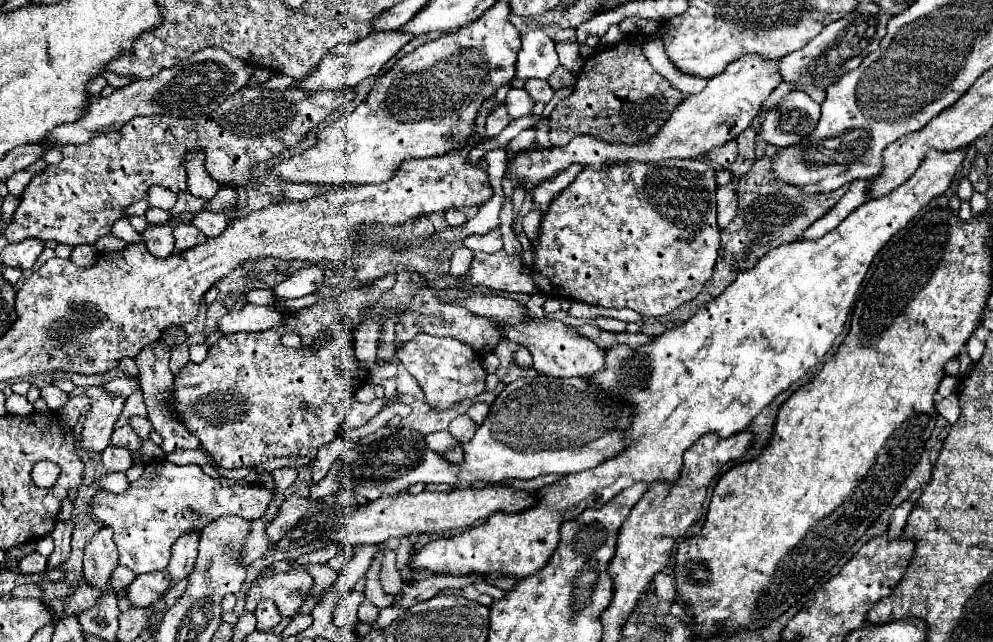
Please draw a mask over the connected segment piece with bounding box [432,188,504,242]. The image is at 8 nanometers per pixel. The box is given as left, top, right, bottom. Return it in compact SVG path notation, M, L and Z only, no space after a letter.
M502 188L494 190L494 196L480 206L478 214L468 220L464 226L460 228L450 228L446 232L438 232L434 234L432 242L436 240L448 240L448 242L460 242L464 240L466 236L470 234L488 234L490 230L498 230L500 228L500 210L502 210L502 204L504 204L504 192Z

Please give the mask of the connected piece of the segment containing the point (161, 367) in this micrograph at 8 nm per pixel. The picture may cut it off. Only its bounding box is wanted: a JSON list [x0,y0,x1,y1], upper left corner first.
[134,340,200,454]

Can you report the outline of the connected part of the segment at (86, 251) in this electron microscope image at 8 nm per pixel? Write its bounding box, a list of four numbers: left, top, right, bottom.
[70,244,98,266]

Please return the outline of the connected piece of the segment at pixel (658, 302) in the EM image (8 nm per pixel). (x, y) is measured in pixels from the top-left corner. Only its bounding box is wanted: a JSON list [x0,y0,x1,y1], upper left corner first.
[532,160,720,316]

